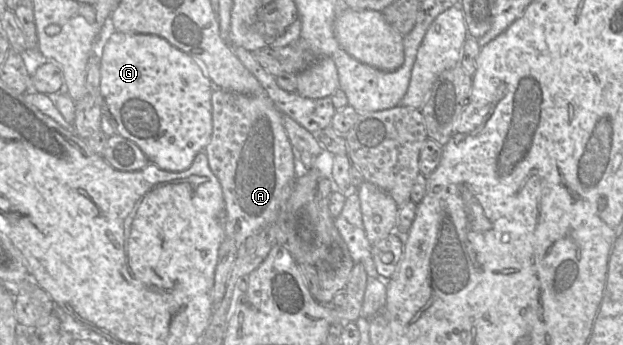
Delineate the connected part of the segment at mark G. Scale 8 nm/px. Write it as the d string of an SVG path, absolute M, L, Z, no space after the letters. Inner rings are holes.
M115 31L102 49L100 95L102 115L114 121L116 134L134 142L150 163L170 172L188 169L212 135L211 95L214 90L203 64L154 34Z

